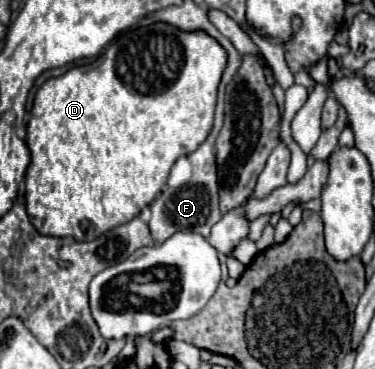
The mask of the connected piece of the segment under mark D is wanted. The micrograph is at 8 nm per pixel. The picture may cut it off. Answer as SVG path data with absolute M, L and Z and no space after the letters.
M156 22L152 26L128 30L128 32L120 34L118 40L114 40L104 50L104 54L100 54L94 62L74 66L64 76L46 80L34 96L30 120L26 124L26 146L28 146L30 158L32 158L32 162L26 170L26 212L30 216L32 226L42 236L56 236L56 238L72 236L78 242L82 242L84 240L84 220L88 220L88 224L94 226L96 236L100 236L106 230L126 224L128 220L138 216L140 210L144 206L148 206L158 196L162 186L166 184L172 164L180 156L188 156L190 152L194 152L210 134L212 120L214 120L216 92L218 92L218 84L220 84L224 68L226 68L226 50L214 38L210 38L206 32L182 32L178 28L172 28L170 24Z

